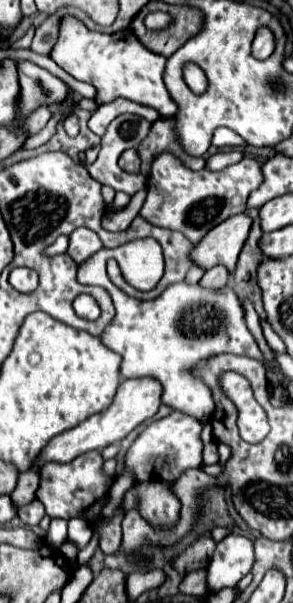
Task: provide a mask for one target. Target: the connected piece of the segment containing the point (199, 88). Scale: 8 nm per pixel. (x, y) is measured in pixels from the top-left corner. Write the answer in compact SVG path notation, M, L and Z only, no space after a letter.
M187 63L183 67L183 79L185 79L187 87L197 95L207 89L207 77L205 77L203 69L199 65L195 65L195 63Z

